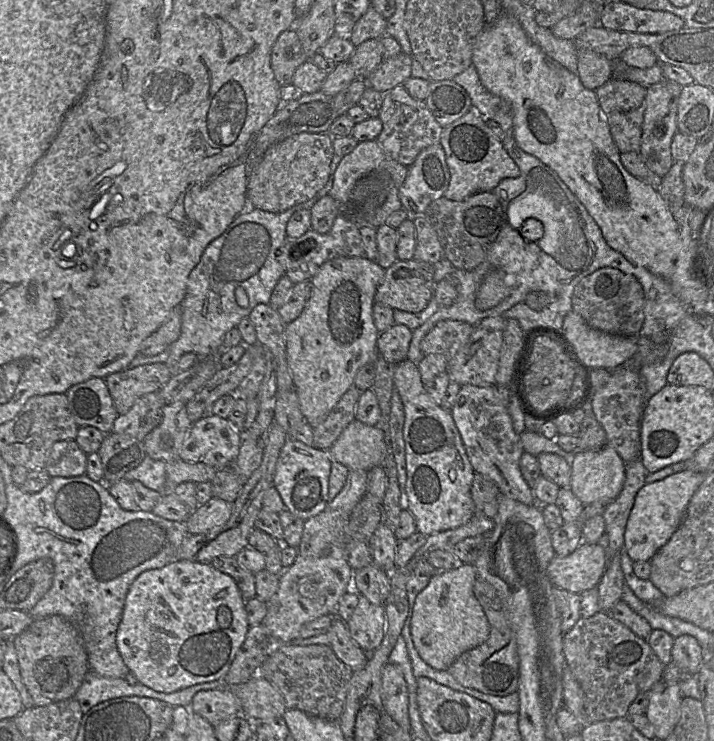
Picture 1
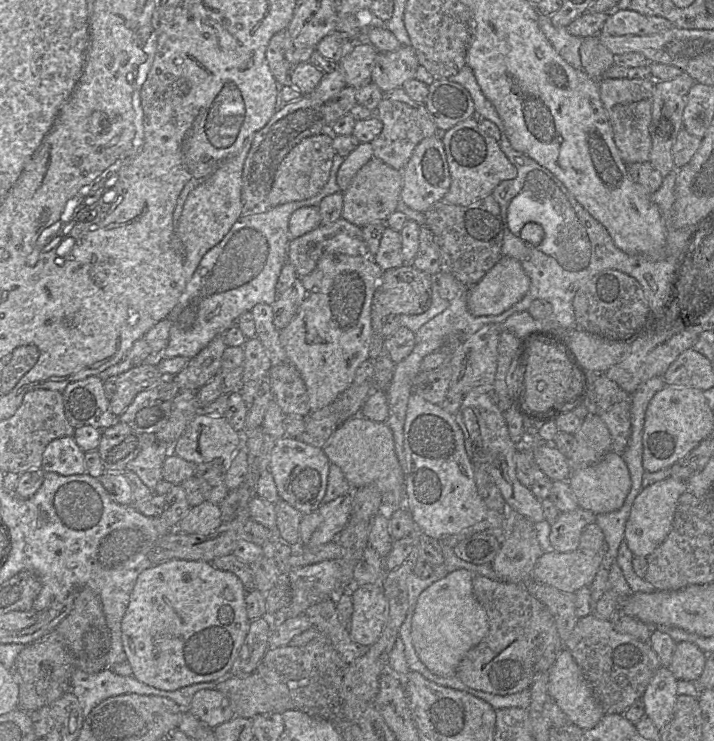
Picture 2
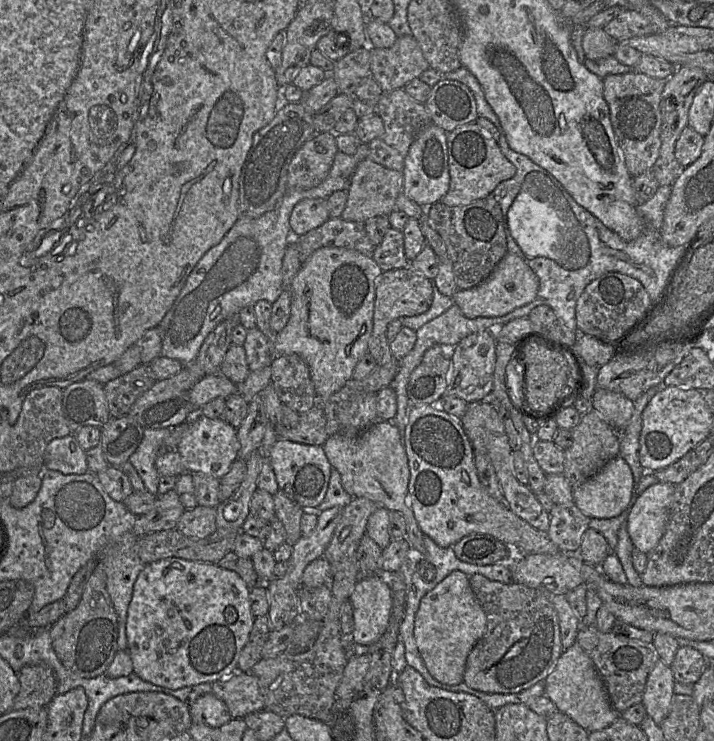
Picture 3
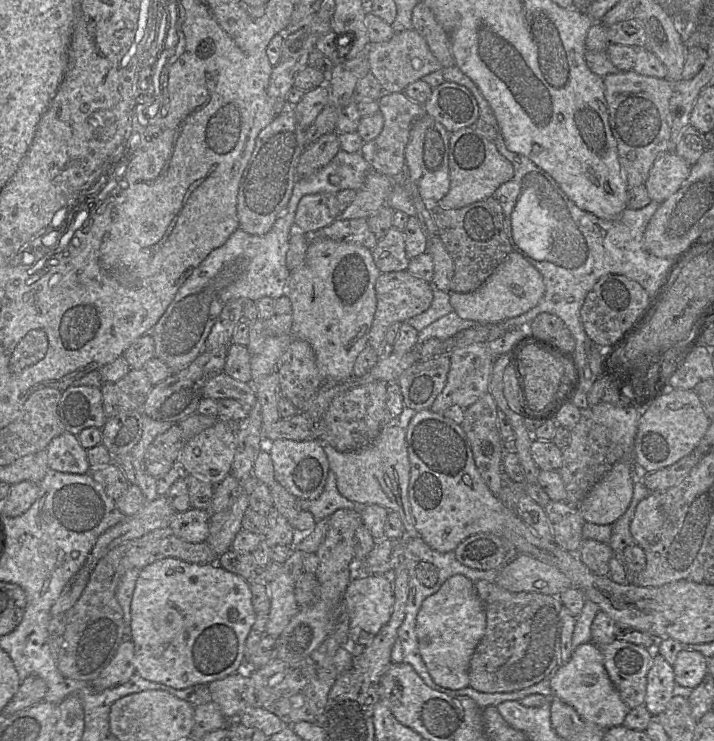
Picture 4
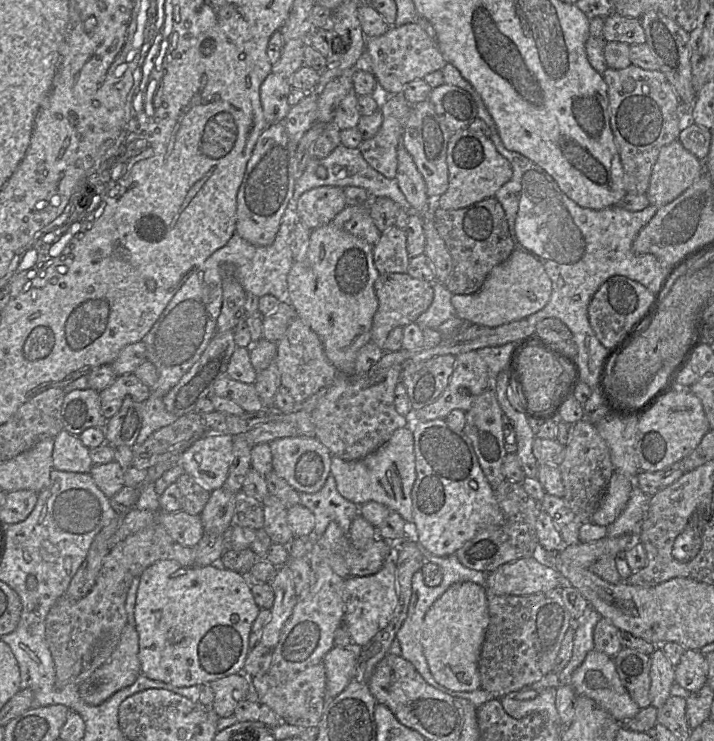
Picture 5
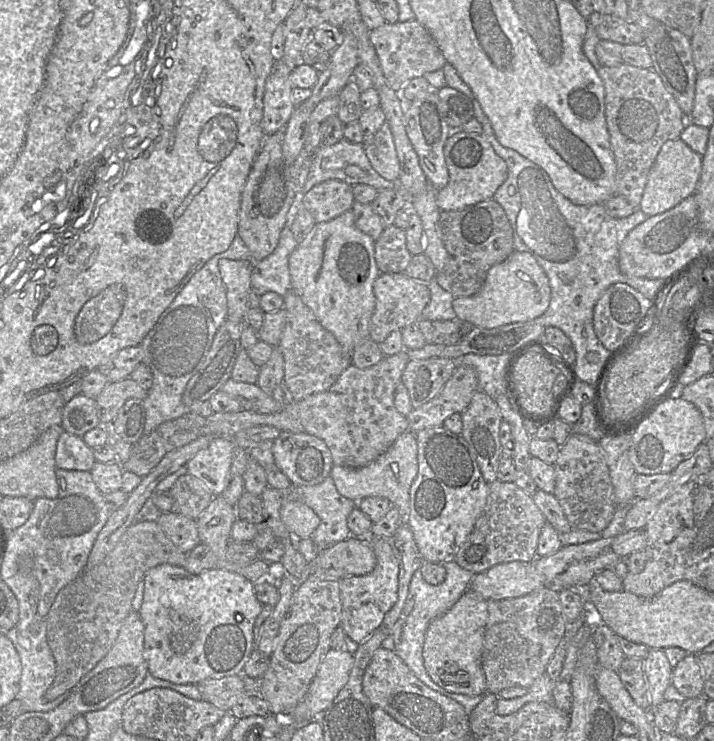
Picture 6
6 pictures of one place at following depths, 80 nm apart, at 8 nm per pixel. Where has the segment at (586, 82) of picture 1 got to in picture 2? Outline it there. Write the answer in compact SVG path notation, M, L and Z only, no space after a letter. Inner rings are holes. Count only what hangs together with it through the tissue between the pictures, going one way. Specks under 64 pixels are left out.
M597 35L583 39L580 46L582 71L599 82L606 70L615 63L614 55L603 46Z

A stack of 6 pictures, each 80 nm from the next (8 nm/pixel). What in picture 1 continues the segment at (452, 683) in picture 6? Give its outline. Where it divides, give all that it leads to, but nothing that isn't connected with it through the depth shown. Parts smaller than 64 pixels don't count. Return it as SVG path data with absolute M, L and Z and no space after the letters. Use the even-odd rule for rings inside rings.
M473 565L438 571L417 594L410 623L411 638L421 659L436 670L448 670L464 652L482 644L489 636L489 623L474 595L477 572Z

